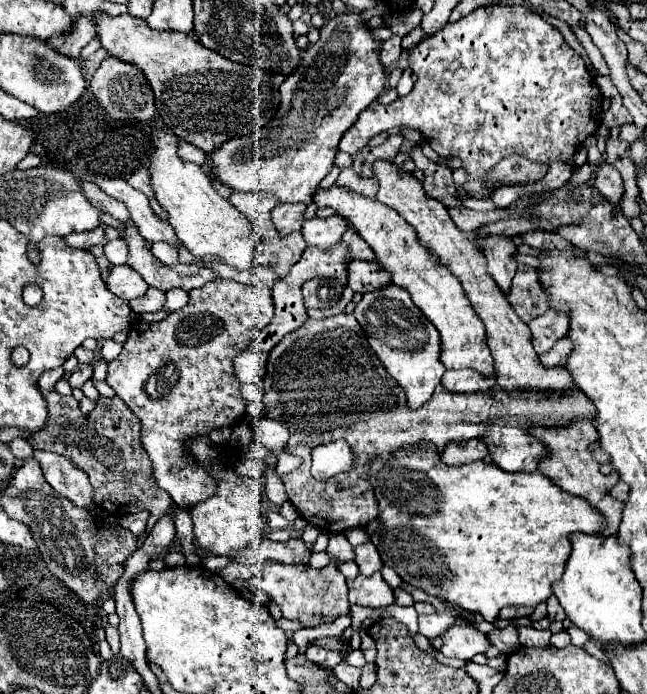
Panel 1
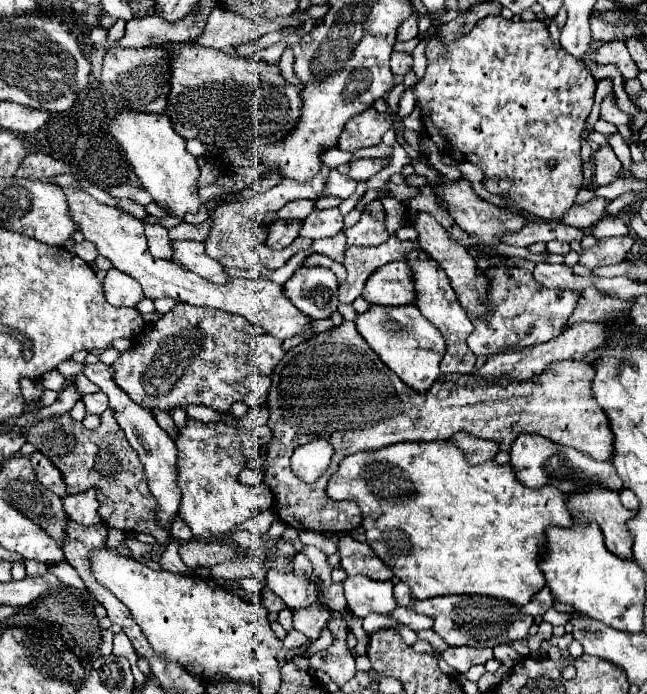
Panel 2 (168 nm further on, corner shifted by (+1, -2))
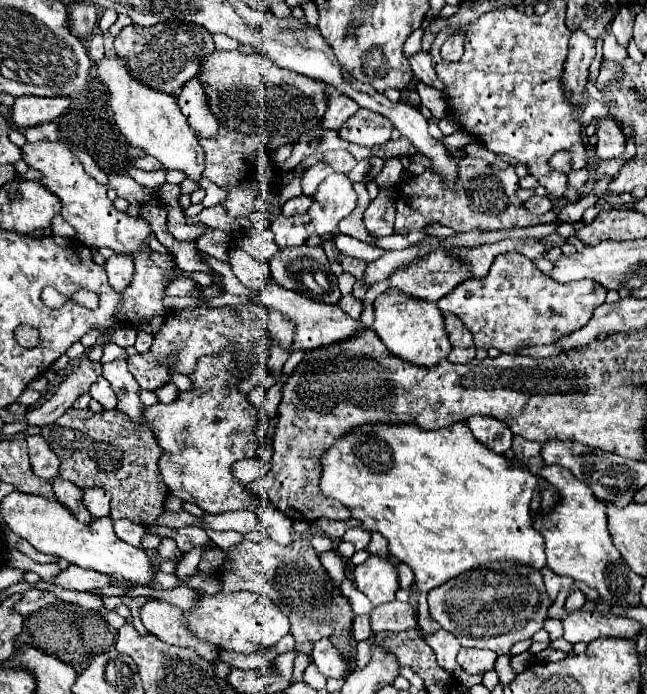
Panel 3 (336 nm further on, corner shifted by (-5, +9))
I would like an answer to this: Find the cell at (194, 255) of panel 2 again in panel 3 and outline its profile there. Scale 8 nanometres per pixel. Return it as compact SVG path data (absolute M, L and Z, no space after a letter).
M228 249L228 265L232 273L240 279L240 283L244 283L246 287L254 291L260 291L262 287L266 287L266 281L270 275L268 263L256 261L240 249Z

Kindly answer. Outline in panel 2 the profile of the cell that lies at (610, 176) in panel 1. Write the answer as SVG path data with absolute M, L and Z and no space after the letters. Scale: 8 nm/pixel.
M604 144L594 152L594 180L598 186L606 186L606 184L614 182L620 168L622 168L622 164L616 158L610 144Z

